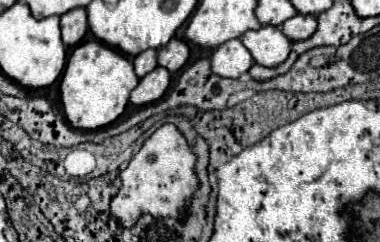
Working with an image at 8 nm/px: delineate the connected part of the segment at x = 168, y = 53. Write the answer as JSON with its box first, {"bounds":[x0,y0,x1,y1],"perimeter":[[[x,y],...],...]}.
{"bounds":[158,38,190,72],"perimeter":[[[172,38],[172,42],[168,42],[168,46],[162,46],[158,50],[158,64],[168,68],[170,72],[178,72],[186,60],[190,56],[190,48],[184,40],[178,40],[178,38]]]}

